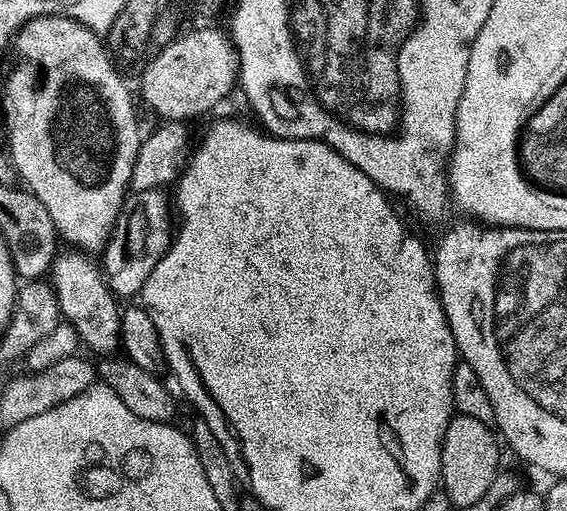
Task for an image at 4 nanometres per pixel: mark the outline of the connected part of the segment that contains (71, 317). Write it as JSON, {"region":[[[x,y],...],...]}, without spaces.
{"region":[[[83,250],[63,252],[51,264],[49,283],[54,288],[59,303],[60,317],[75,328],[80,341],[86,343],[96,354],[111,354],[120,347],[119,318],[121,304],[108,288],[100,265],[95,264],[90,255]]]}

